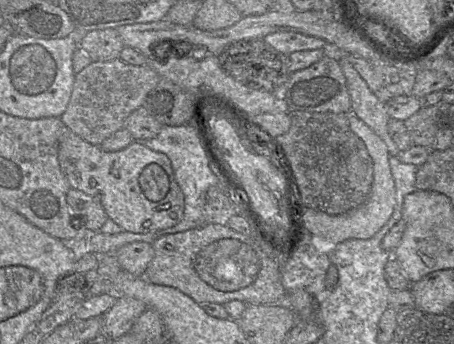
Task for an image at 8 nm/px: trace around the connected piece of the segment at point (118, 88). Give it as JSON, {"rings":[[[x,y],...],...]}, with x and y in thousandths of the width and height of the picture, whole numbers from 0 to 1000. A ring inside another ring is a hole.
{"rings":[[[264,172],[203,180],[165,215],[161,262],[143,326],[132,337],[141,363],[187,410],[216,422],[273,366],[278,343],[315,305],[326,270],[341,256],[355,224],[326,189],[297,192]]]}

